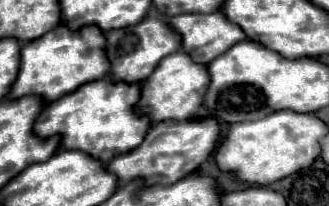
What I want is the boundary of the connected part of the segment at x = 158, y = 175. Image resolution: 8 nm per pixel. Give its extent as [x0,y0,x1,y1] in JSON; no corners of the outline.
[108,117,220,185]

